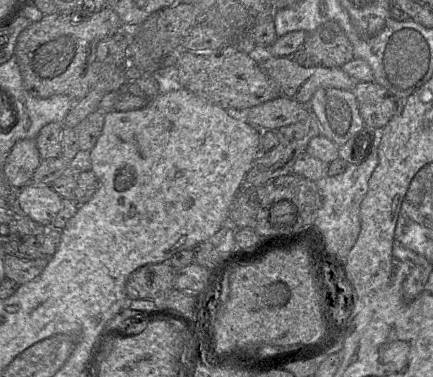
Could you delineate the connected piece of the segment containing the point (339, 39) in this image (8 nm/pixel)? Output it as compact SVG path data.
M327 21L308 33L306 40L291 57L304 67L335 68L354 59L354 52L342 27L335 21Z

